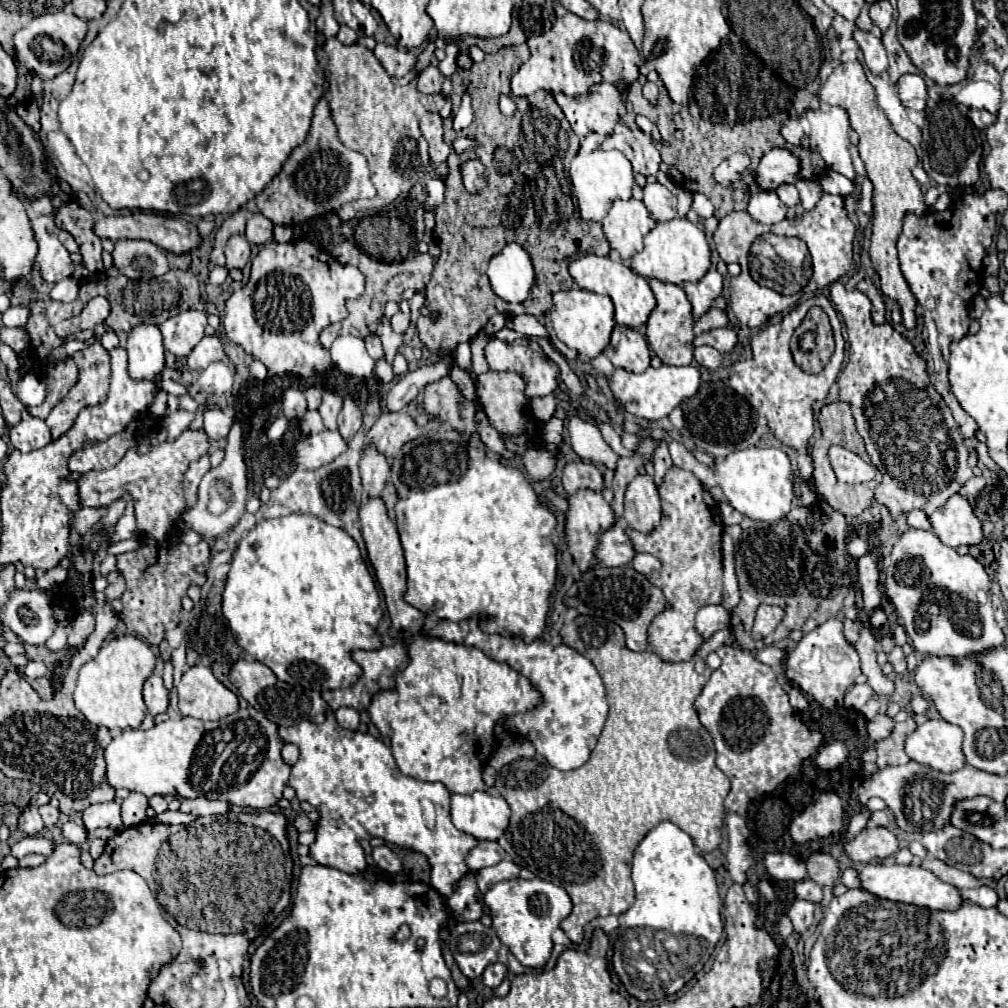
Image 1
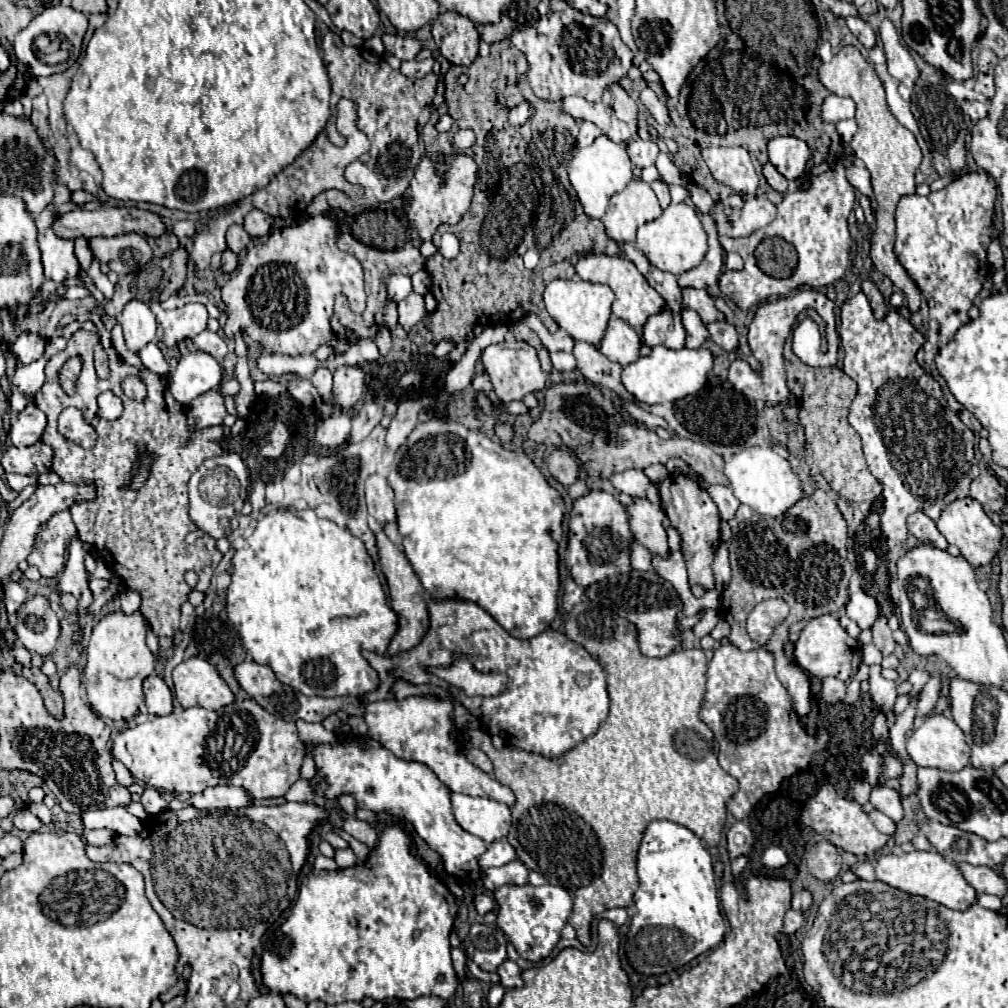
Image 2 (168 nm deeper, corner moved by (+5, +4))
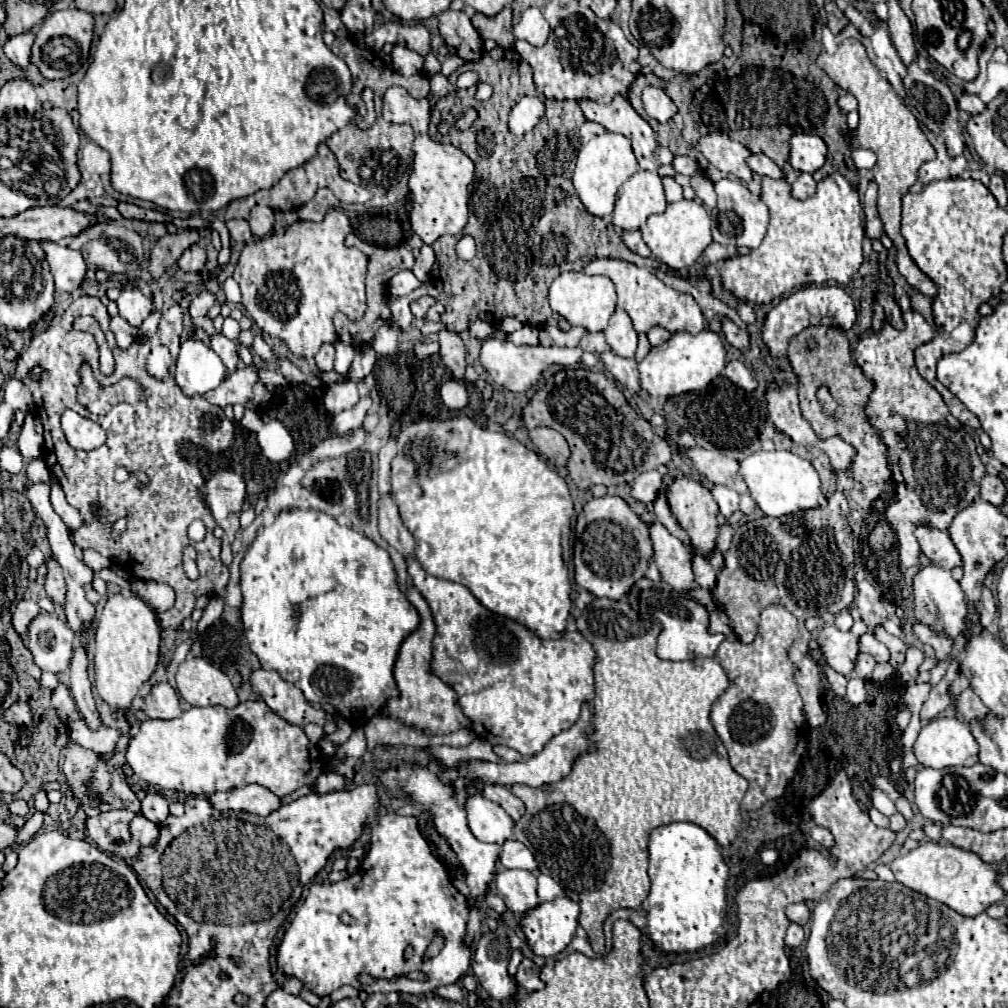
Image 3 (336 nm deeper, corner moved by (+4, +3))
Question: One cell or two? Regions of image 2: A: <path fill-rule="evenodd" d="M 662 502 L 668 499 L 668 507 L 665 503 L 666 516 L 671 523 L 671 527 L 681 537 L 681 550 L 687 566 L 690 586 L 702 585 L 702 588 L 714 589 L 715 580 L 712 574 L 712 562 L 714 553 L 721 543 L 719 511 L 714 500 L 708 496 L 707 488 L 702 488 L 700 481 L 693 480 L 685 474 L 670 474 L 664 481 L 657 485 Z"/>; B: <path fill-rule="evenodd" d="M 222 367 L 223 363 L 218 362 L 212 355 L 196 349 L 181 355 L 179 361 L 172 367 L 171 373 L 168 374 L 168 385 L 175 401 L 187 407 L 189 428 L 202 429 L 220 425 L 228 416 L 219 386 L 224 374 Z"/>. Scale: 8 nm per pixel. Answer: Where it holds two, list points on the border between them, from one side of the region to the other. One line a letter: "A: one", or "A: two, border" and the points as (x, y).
A: one
B: two, border (218, 386), (216, 385), (200, 394), (187, 407)

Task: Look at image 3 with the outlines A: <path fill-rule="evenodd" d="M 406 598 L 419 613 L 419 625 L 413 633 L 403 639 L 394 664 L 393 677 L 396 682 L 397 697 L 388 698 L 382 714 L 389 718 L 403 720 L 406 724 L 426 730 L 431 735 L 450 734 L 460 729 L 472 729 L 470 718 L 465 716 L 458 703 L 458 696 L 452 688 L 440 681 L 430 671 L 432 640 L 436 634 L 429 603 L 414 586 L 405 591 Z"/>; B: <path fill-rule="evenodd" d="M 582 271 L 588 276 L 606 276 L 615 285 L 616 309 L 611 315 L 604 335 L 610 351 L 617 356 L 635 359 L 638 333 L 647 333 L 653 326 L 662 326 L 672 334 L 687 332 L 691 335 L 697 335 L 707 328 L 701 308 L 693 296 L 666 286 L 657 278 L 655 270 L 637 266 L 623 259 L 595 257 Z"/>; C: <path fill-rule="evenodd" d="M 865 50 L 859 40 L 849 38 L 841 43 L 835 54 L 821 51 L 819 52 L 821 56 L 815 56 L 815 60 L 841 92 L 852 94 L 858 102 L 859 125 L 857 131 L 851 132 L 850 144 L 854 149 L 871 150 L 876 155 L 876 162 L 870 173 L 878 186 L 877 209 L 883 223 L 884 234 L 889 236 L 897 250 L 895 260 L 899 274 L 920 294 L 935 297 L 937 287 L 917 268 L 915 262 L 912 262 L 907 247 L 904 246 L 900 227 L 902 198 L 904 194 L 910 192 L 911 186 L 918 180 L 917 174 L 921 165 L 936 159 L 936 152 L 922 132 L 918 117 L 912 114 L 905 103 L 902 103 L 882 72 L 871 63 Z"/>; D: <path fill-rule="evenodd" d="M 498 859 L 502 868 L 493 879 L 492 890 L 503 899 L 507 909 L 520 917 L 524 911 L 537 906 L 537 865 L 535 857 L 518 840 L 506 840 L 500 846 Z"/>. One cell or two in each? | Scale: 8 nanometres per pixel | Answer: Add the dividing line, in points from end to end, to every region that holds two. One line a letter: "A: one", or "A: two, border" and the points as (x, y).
A: one
B: two, border (616, 309), (620, 308), (624, 311), (637, 333)
C: one
D: two, border (502, 867), (522, 868), (534, 873)

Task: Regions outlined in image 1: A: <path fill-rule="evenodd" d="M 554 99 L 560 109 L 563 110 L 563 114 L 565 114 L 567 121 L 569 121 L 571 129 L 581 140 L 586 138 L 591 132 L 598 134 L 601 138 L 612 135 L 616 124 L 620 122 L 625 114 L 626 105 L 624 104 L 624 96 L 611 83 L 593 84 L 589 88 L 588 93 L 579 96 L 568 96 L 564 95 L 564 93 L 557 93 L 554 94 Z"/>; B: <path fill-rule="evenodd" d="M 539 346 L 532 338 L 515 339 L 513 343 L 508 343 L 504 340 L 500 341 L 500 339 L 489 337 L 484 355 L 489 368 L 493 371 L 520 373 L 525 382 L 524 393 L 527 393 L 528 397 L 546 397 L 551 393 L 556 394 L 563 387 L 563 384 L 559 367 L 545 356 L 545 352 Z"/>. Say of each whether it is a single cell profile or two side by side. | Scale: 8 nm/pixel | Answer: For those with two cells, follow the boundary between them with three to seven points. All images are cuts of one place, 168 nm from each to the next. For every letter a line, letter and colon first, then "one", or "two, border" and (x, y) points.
A: one
B: one

